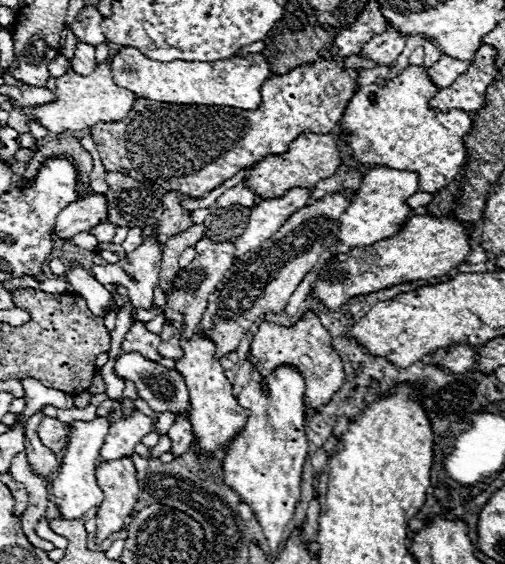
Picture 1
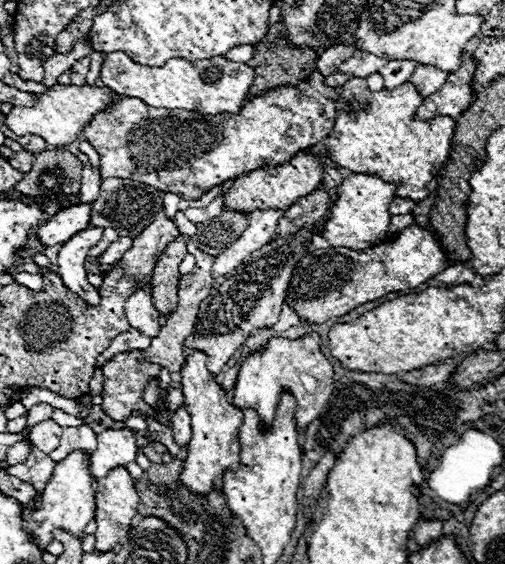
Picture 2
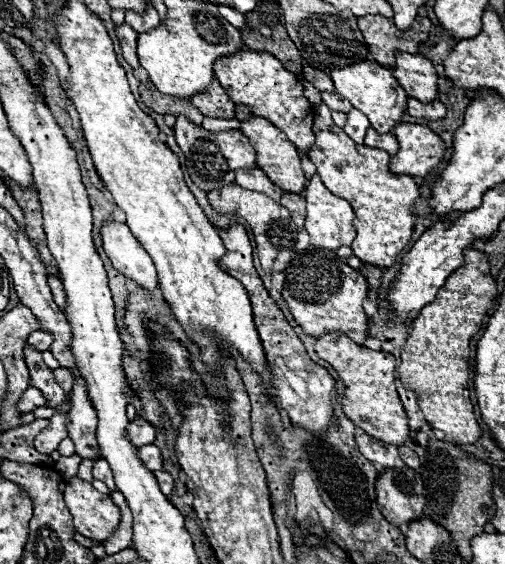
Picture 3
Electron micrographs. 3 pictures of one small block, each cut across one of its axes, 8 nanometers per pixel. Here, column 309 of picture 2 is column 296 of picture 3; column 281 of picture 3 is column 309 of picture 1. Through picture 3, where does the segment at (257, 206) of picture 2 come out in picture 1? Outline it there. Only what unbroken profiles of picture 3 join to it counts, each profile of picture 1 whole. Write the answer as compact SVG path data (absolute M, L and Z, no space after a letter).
M340 130L336 132L328 132L328 134L300 134L300 138L296 138L296 142L292 142L292 146L288 148L288 152L278 154L278 156L268 156L264 160L260 160L246 176L250 188L256 190L256 194L260 194L264 200L266 198L276 198L282 196L284 192L288 192L292 186L300 186L300 188L312 188L316 186L320 180L332 176L342 162L342 154L340 148L344 146L344 134Z

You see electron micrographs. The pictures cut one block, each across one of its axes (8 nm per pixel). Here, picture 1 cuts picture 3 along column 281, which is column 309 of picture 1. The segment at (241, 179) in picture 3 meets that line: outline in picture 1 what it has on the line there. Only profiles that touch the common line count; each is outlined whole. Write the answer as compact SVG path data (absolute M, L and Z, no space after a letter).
M292 188L288 190L288 194L284 194L284 198L270 198L270 200L260 202L260 206L252 208L248 226L236 240L238 258L254 250L256 246L260 246L264 240L268 240L286 222L286 218L292 212L308 204L310 194L312 190Z

